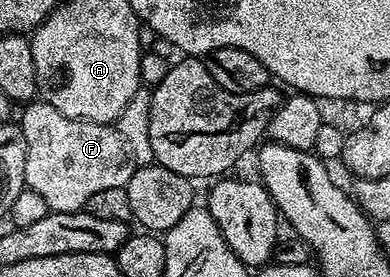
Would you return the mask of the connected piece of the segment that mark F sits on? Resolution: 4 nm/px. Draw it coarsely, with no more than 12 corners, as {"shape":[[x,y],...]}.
{"shape":[[23,105],[24,187],[79,212],[138,165],[116,126]]}

